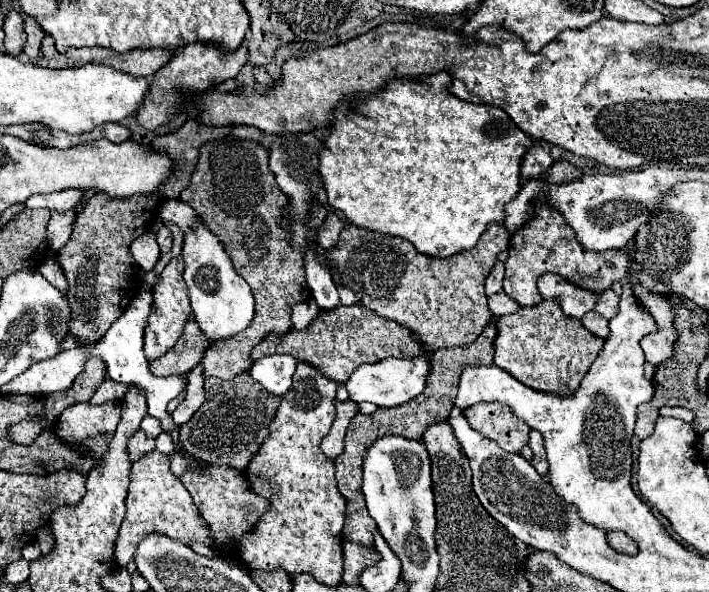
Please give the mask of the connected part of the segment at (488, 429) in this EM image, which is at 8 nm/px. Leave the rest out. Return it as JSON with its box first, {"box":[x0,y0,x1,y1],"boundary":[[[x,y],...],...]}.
{"box":[463,403,529,453],"boundary":[[[477,403],[477,405],[471,405],[463,411],[465,419],[469,421],[469,425],[479,431],[481,435],[493,439],[499,447],[503,447],[505,451],[509,453],[521,453],[521,449],[527,445],[527,435],[529,435],[529,425],[515,417],[511,407],[503,405],[503,403]]]}

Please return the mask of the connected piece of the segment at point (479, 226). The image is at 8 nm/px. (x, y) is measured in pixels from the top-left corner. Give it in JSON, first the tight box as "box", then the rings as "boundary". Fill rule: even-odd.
{"box":[319,71,533,257],"boundary":[[[439,71],[435,75],[417,77],[417,79],[411,79],[411,77],[389,79],[385,87],[381,87],[379,91],[375,91],[371,95],[359,97],[353,103],[339,103],[337,111],[333,111],[329,135],[323,139],[323,149],[319,149],[319,173],[321,173],[325,193],[327,193],[327,203],[333,209],[343,211],[343,215],[357,227],[365,227],[365,229],[387,233],[387,235],[399,235],[399,237],[411,241],[419,253],[425,253],[431,257],[451,257],[453,253],[465,251],[477,243],[477,239],[481,237],[485,227],[489,227],[489,223],[503,221],[505,203],[509,203],[509,199],[513,199],[513,195],[517,195],[517,191],[519,191],[521,159],[533,147],[533,139],[529,135],[525,135],[505,115],[505,111],[501,111],[493,105],[473,105],[473,103],[461,101],[455,95],[451,95],[447,91],[447,87],[449,87],[449,73]]]}

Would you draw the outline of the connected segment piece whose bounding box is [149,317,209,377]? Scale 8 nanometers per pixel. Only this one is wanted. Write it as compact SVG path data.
M191 317L185 323L185 329L179 341L175 343L175 347L171 347L161 359L153 361L149 369L153 375L161 375L161 377L183 375L203 359L203 353L207 351L207 347L209 347L209 339L203 335L201 327Z

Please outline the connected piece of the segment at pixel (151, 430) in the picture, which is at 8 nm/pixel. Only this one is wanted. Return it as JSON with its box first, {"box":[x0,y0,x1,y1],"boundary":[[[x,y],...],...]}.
{"box":[141,415,163,437],"boundary":[[[147,415],[147,417],[143,419],[141,429],[143,429],[147,435],[153,435],[153,437],[157,437],[157,435],[163,431],[163,429],[161,429],[161,421],[155,419],[155,417],[151,417],[151,415]]]}

